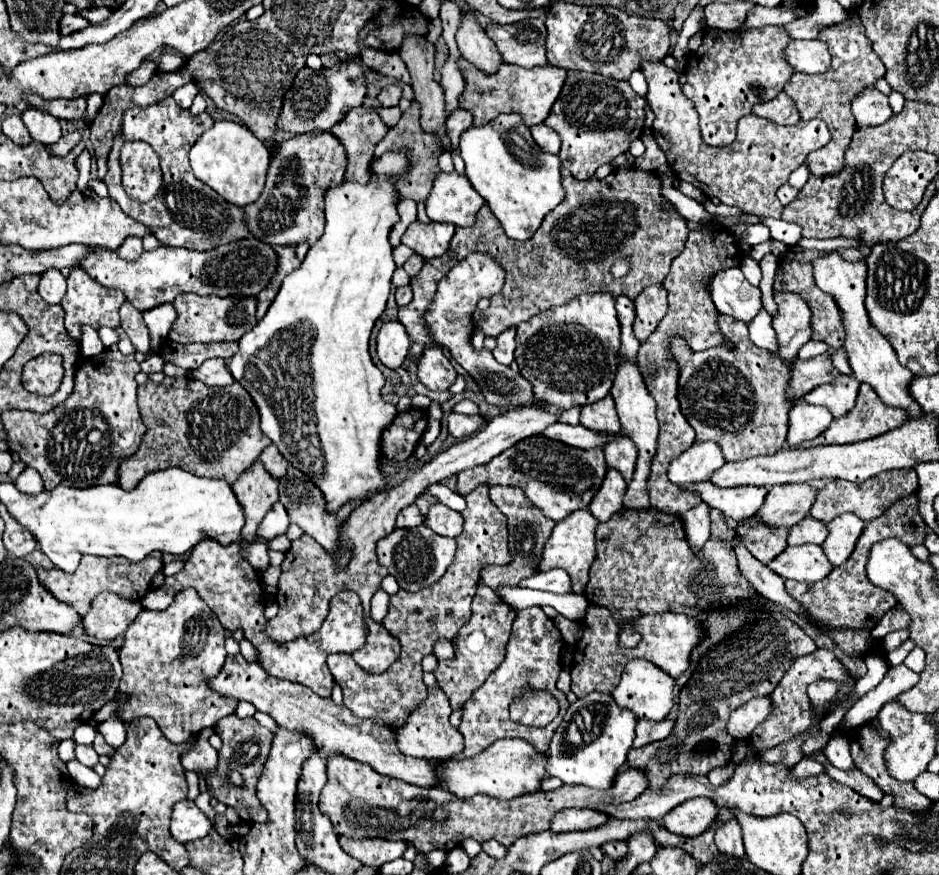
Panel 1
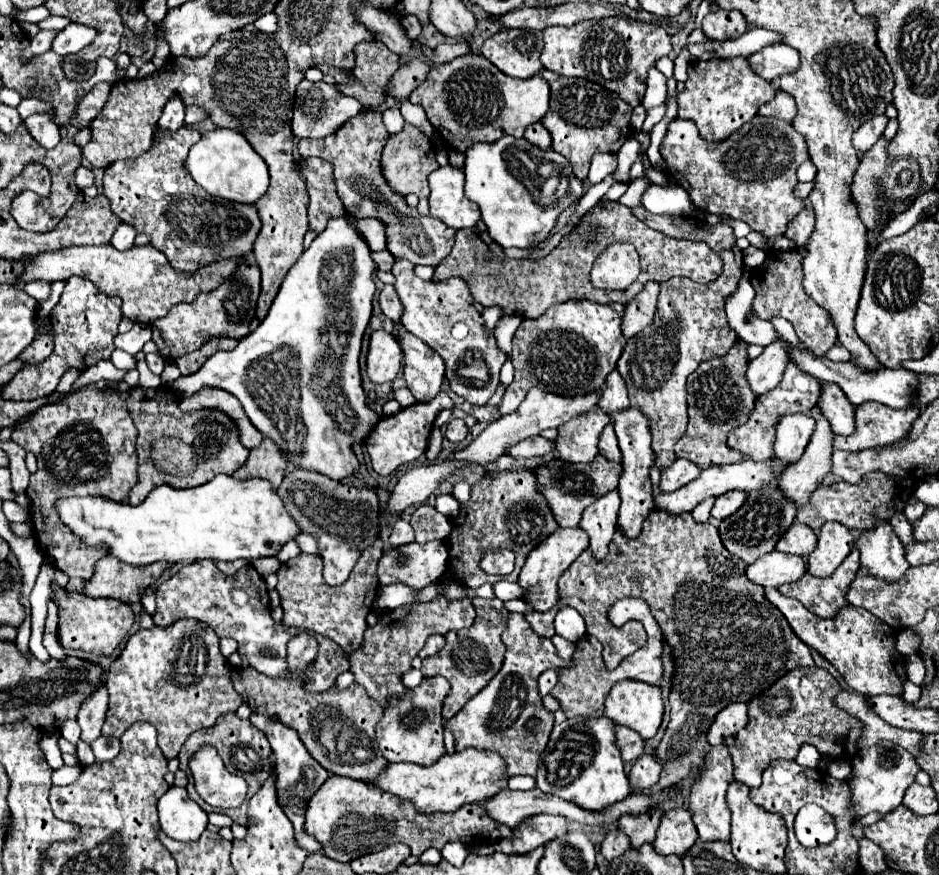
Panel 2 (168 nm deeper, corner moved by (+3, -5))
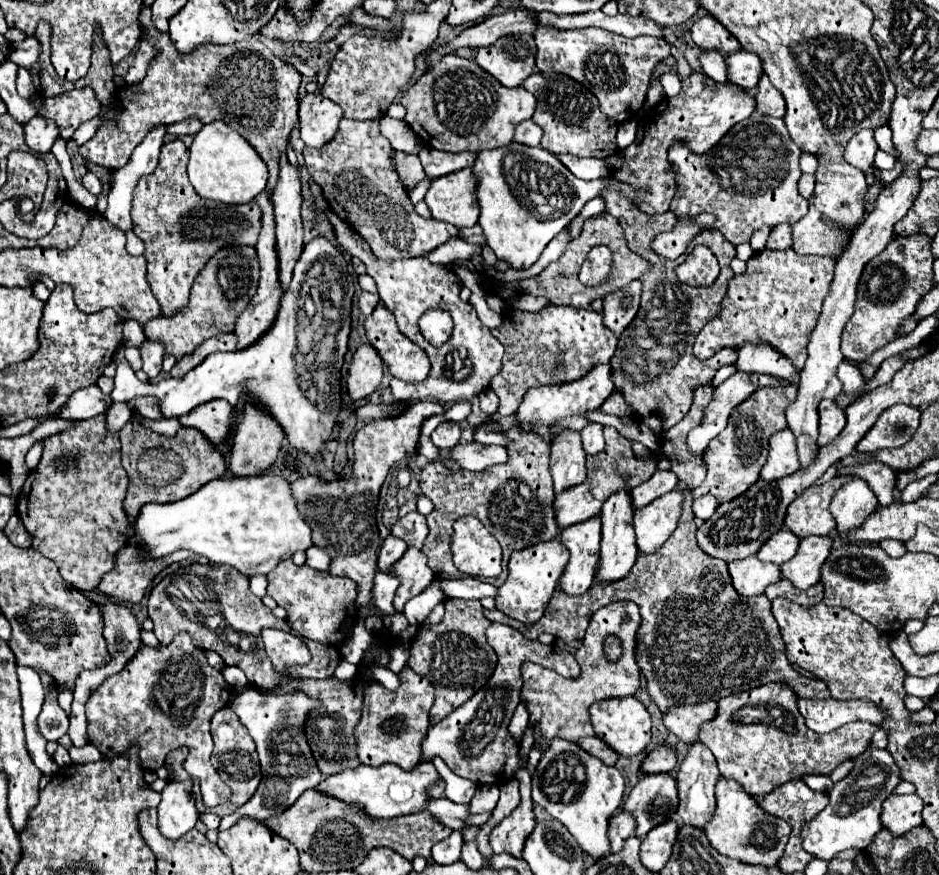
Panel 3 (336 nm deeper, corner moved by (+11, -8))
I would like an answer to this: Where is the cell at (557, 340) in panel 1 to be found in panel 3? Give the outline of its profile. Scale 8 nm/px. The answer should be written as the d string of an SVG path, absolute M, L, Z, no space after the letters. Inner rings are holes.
M549 305L537 313L509 309L503 311L509 317L503 327L491 329L491 333L505 345L501 371L489 383L489 389L499 397L499 413L513 415L521 405L527 389L567 383L581 379L593 369L595 363L607 363L617 347L617 337L603 325L603 315L593 309L555 307Z

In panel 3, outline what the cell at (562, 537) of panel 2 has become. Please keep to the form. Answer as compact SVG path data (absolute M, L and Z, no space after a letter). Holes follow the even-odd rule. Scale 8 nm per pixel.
M559 539L537 543L537 545L531 545L529 549L511 553L509 565L507 565L509 575L507 575L507 581L497 589L495 607L507 617L517 619L527 625L539 621L559 583L559 577L563 575L567 561L569 561L569 551L559 543Z

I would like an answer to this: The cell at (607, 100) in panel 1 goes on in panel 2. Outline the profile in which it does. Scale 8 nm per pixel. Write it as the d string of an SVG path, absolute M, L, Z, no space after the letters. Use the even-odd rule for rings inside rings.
M543 70L541 76L551 86L551 104L541 124L549 130L553 138L551 148L569 158L573 174L577 174L577 180L583 182L589 174L589 162L593 154L597 152L617 154L621 142L625 142L633 134L633 128L629 124L633 108L627 102L623 102L617 92L611 92L601 84L583 78L559 76L549 70Z

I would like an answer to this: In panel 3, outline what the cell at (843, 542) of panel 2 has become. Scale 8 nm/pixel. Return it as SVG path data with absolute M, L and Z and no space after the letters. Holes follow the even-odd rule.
M805 537L793 559L781 565L781 575L797 589L809 589L821 577L821 565L829 557L833 541L829 537Z

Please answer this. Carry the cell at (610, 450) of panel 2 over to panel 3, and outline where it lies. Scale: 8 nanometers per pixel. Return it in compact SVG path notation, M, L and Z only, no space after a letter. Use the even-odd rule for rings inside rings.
M589 423L585 425L581 431L581 441L583 441L583 449L589 455L595 455L599 451L603 451L605 441L603 441L603 427L597 423Z

